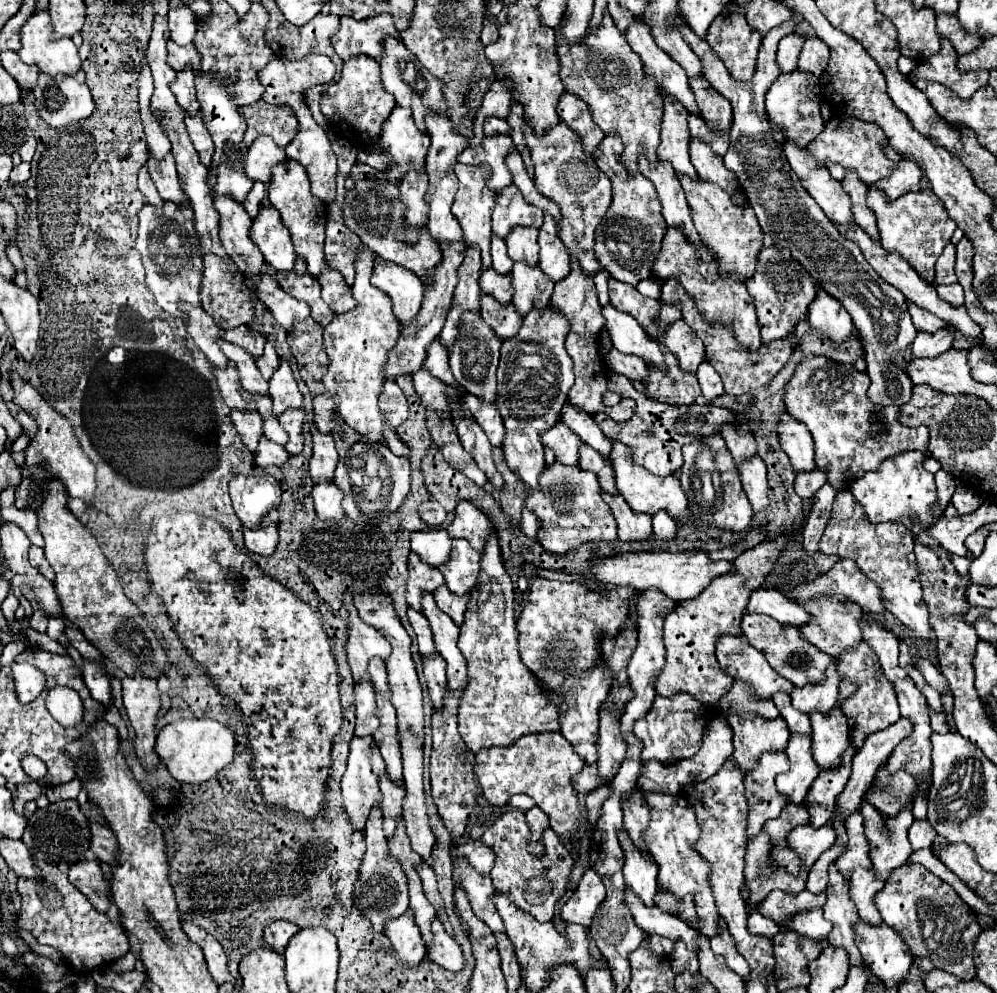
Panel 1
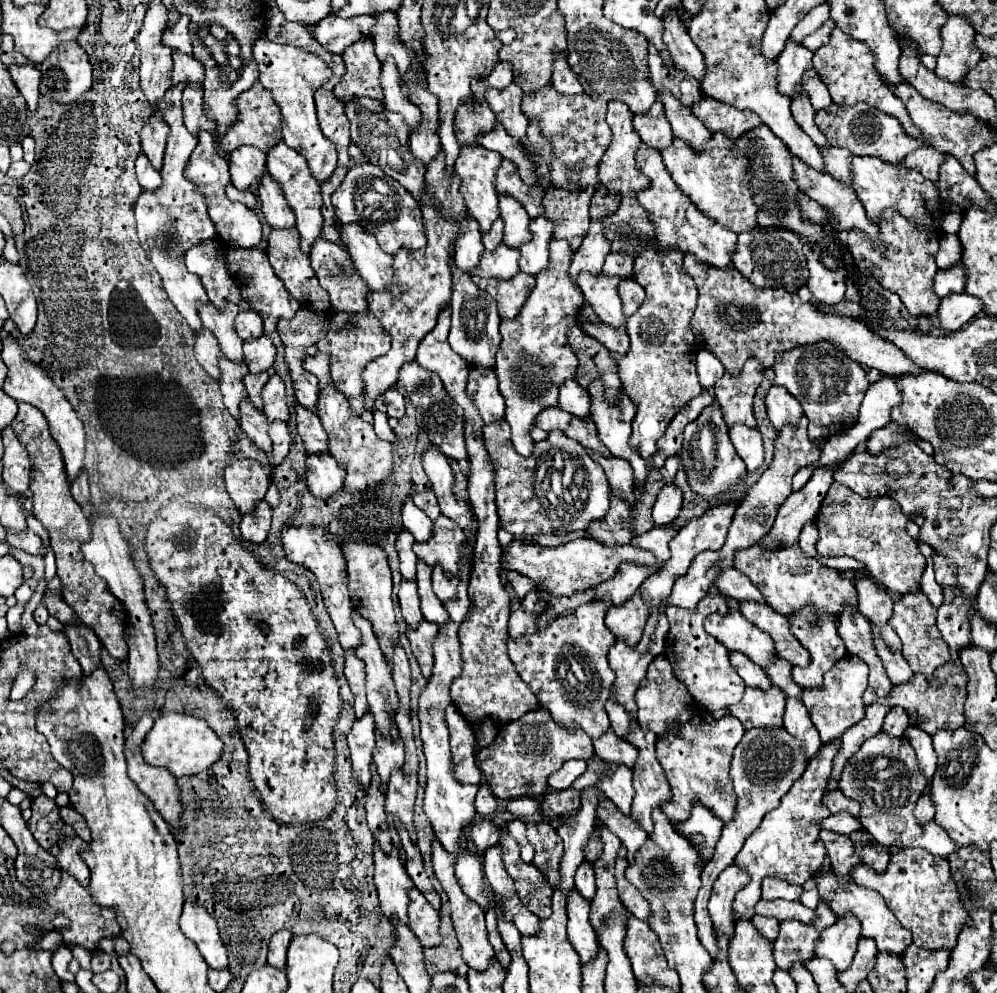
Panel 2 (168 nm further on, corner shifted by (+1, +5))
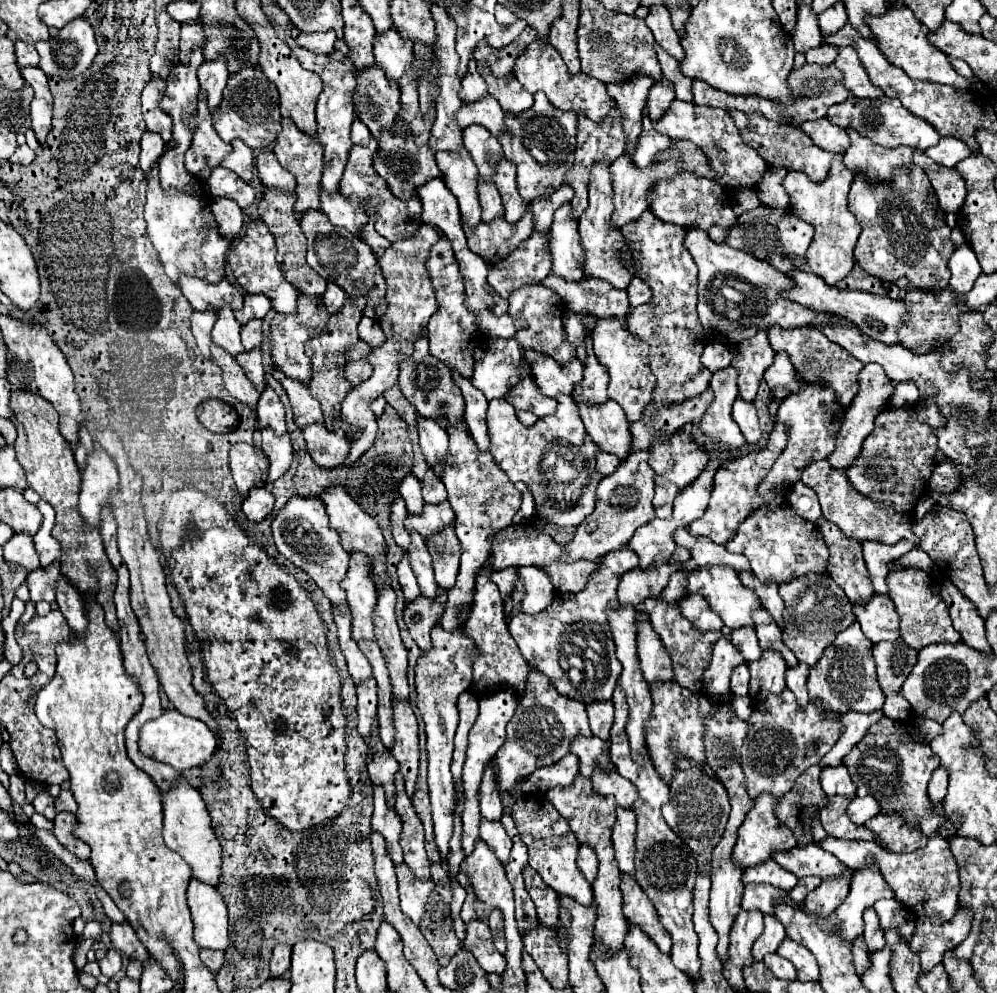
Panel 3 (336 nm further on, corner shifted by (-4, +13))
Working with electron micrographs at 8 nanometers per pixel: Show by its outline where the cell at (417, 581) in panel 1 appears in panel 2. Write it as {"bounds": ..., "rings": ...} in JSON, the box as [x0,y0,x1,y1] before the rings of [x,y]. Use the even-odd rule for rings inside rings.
{"bounds":[396,530,418,582],"rings":[[[402,530],[402,534],[398,536],[398,542],[396,542],[396,550],[398,550],[398,556],[400,556],[400,572],[402,576],[408,580],[408,582],[414,582],[416,580],[416,566],[418,566],[418,556],[414,554],[412,550],[412,544],[416,540],[410,538],[410,534],[406,530]],[[400,538],[406,538],[400,542]]]}

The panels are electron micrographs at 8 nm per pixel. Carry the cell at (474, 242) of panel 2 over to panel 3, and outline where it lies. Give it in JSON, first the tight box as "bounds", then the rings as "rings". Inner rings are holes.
{"bounds":[435,146,481,226],"rings":[[[461,146],[459,152],[437,152],[435,154],[437,166],[445,172],[445,184],[459,200],[461,214],[465,224],[477,226],[481,222],[481,210],[477,200],[477,166],[471,160],[471,154]]]}

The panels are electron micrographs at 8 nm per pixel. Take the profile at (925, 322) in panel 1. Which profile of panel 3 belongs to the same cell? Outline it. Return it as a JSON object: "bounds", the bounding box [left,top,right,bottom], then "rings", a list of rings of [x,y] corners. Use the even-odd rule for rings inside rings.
{"bounds":[849,166,955,290],"rings":[[[919,166],[895,168],[891,182],[867,182],[863,174],[855,174],[849,192],[849,210],[861,224],[861,236],[855,246],[855,258],[865,272],[877,276],[885,282],[895,282],[901,276],[907,276],[915,288],[921,290],[945,290],[949,284],[947,262],[955,250],[951,242],[951,228],[947,226],[945,212],[939,208],[935,190],[927,174]]]}

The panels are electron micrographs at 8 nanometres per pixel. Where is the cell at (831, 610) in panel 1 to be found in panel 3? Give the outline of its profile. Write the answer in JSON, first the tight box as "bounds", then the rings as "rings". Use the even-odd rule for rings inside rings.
{"bounds":[725,506,829,582],"rings":[[[779,506],[777,510],[757,510],[751,514],[735,532],[733,538],[725,544],[729,552],[743,554],[755,576],[767,582],[789,582],[795,576],[805,576],[809,572],[825,572],[829,550],[819,534],[819,528],[801,518],[791,510],[791,506]],[[767,518],[779,518],[771,526],[767,526]]]}

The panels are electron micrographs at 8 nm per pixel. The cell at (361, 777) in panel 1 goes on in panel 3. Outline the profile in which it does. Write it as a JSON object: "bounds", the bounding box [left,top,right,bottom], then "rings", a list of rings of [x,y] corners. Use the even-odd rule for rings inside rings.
{"bounds":[355,678,377,742],"rings":[[[367,678],[359,684],[355,684],[357,688],[357,714],[359,714],[359,734],[369,742],[371,738],[371,726],[375,722],[377,716],[377,686],[375,686],[375,678]]]}

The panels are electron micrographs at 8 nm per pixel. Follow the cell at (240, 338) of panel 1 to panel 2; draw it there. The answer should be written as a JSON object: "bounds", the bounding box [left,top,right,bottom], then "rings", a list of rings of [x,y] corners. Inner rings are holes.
{"bounds":[234,310,264,340],"rings":[[[244,310],[234,320],[234,330],[242,340],[254,340],[264,334],[262,330],[262,318],[254,310]]]}

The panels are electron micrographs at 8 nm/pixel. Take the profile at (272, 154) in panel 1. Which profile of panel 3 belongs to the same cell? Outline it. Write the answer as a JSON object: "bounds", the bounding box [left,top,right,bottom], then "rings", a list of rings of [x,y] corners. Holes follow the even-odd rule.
{"bounds":[221,140,255,182],"rings":[[[239,140],[231,142],[231,146],[233,146],[231,154],[225,156],[225,160],[223,160],[221,166],[227,168],[227,170],[231,170],[231,172],[235,172],[241,180],[249,182],[253,178],[255,152],[245,142],[239,142]]]}

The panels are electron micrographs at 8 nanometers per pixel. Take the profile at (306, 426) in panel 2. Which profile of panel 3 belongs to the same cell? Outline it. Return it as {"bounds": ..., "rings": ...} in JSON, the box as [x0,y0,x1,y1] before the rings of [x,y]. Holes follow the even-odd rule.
{"bounds":[273,366,323,428],"rings":[[[273,366],[273,376],[275,380],[281,382],[283,390],[287,392],[289,400],[291,400],[291,408],[293,408],[293,416],[295,416],[295,424],[299,428],[307,426],[307,424],[315,424],[315,422],[323,422],[323,414],[321,414],[321,406],[315,398],[311,398],[307,386],[303,386],[301,382],[287,378],[283,374],[283,370],[279,370],[277,366]]]}

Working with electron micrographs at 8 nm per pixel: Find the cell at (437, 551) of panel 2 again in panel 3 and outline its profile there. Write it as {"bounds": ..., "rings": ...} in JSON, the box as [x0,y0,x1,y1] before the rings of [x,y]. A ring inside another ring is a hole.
{"bounds":[405,502,455,538],"rings":[[[441,502],[441,504],[425,504],[421,514],[407,514],[405,518],[405,528],[411,532],[419,532],[423,538],[427,538],[433,532],[443,530],[443,526],[451,524],[455,518],[455,512],[451,510],[449,502]]]}

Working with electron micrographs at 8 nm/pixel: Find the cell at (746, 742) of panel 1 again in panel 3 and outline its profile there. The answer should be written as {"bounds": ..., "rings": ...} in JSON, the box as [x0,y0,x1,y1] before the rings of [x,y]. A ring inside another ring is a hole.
{"bounds":[747,650,787,704],"rings":[[[763,650],[761,658],[747,664],[751,670],[751,684],[749,684],[749,698],[757,704],[767,698],[767,694],[781,694],[785,688],[785,670],[787,664],[783,662],[777,650]]]}

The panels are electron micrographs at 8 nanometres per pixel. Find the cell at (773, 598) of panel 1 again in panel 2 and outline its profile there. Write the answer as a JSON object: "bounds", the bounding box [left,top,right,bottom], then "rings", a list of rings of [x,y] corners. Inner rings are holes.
{"bounds":[714,568,766,604],"rings":[[[736,568],[722,570],[722,574],[716,578],[714,584],[722,590],[722,594],[726,594],[726,596],[738,600],[738,602],[748,600],[748,602],[762,602],[762,604],[766,604],[766,598],[762,596],[762,592],[748,580],[746,574],[742,574]]]}

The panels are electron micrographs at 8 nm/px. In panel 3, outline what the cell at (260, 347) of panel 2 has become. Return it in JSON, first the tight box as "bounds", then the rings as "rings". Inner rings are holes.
{"bounds":[241,318,261,350],"rings":[[[253,318],[241,326],[241,342],[245,350],[261,346],[261,320],[259,318]]]}

